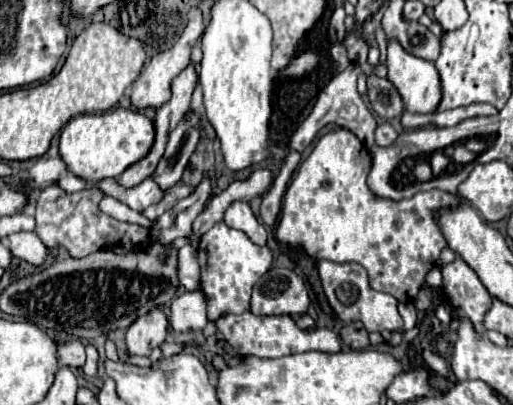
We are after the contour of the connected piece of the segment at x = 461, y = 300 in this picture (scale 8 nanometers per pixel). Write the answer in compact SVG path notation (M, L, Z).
M459 257L453 263L445 265L441 271L447 301L453 305L455 319L451 323L451 329L457 329L459 317L469 317L477 325L477 331L483 331L481 317L485 315L485 309L489 309L491 297L479 281L477 273Z

